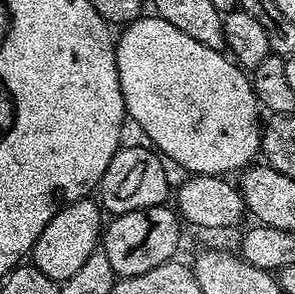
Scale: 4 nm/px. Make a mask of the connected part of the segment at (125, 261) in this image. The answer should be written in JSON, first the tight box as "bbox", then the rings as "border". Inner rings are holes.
{"bbox":[102,207,182,277],"border":[[[171,207],[130,210],[121,216],[112,216],[102,232],[102,250],[110,258],[110,266],[117,277],[146,274],[154,266],[162,266],[173,259],[180,248],[182,221]]]}

